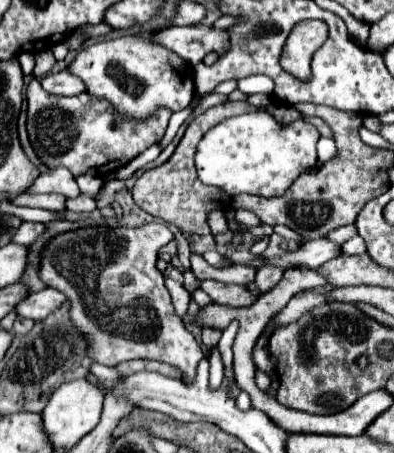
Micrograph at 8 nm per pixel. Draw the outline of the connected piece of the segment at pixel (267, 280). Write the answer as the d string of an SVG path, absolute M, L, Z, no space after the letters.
M266 263L256 273L256 285L262 293L266 293L270 291L270 287L274 287L280 281L280 277L282 277L282 269Z

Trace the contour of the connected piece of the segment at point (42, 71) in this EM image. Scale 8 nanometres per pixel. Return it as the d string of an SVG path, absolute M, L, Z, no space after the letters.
M52 49L38 51L38 53L36 53L36 67L34 67L32 75L36 77L36 79L42 79L42 77L52 69L54 63L56 63L56 59L54 59Z

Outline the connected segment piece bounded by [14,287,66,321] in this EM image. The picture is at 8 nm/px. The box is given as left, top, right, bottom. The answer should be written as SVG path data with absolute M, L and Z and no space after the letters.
M42 289L38 293L30 293L28 297L24 297L16 307L16 315L20 317L30 317L34 321L44 319L50 311L54 311L56 307L60 307L66 301L66 297L60 291L54 289Z

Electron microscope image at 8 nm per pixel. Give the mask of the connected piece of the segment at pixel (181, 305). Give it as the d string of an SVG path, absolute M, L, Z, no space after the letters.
M166 277L166 289L170 291L170 297L172 297L172 303L174 303L174 309L176 309L176 315L178 317L184 317L188 310L188 305L191 299L191 295L184 288L184 285Z

